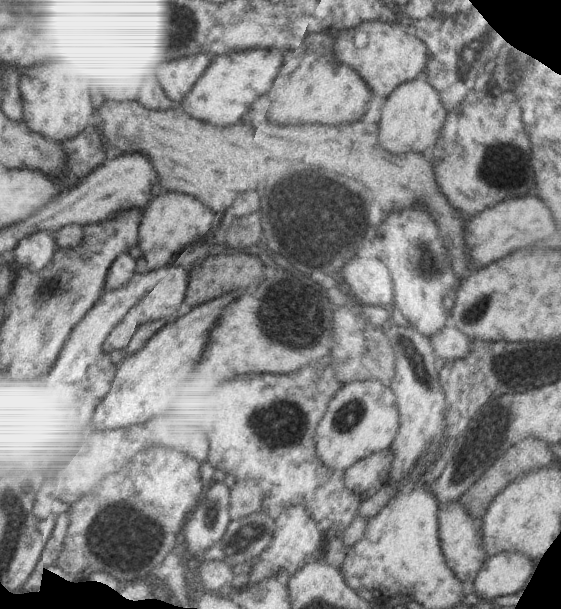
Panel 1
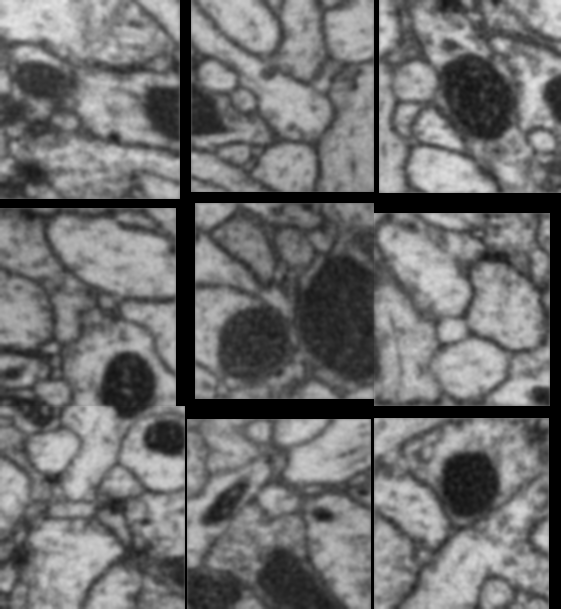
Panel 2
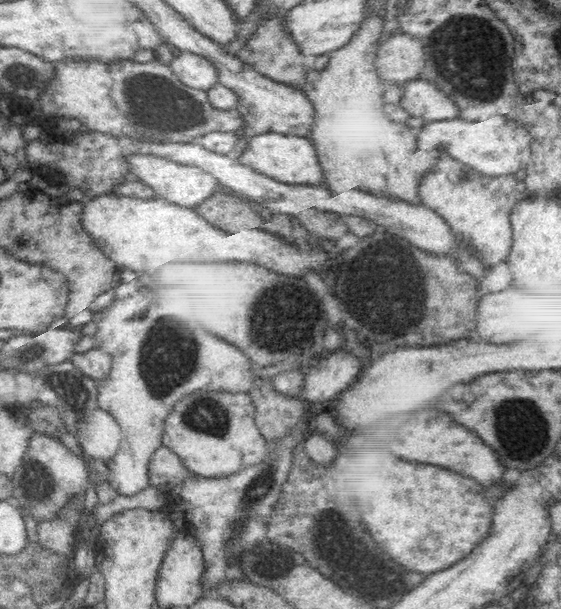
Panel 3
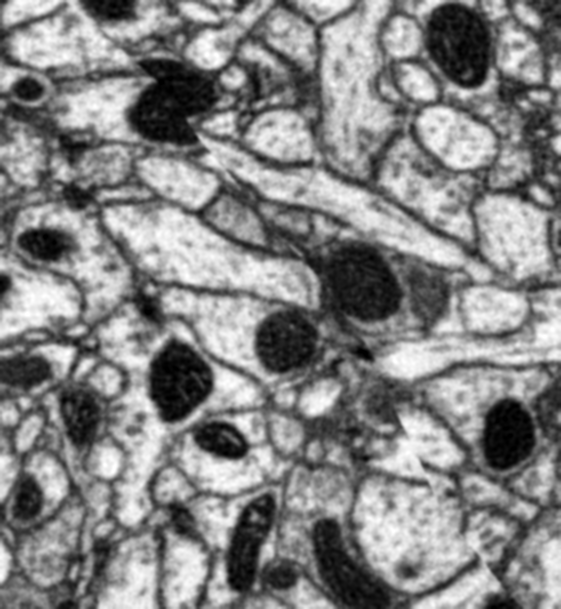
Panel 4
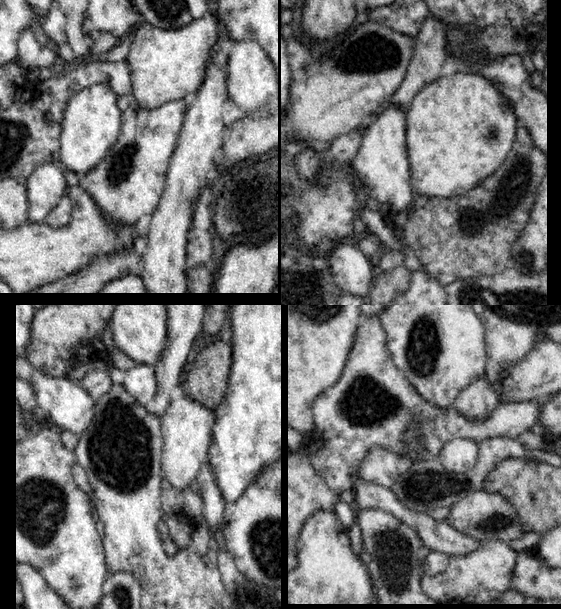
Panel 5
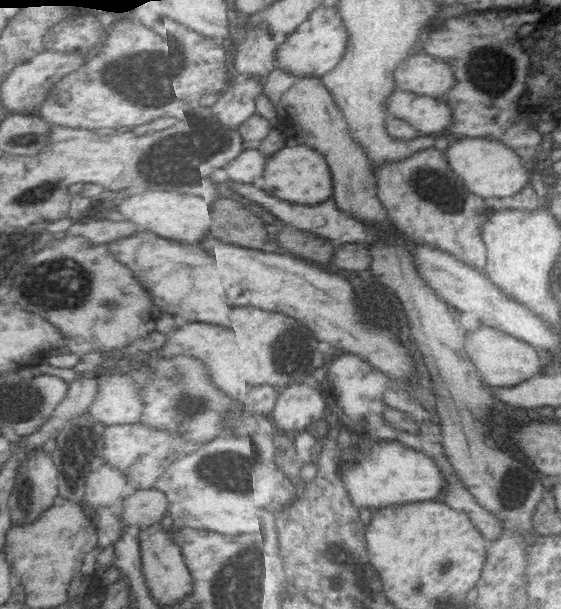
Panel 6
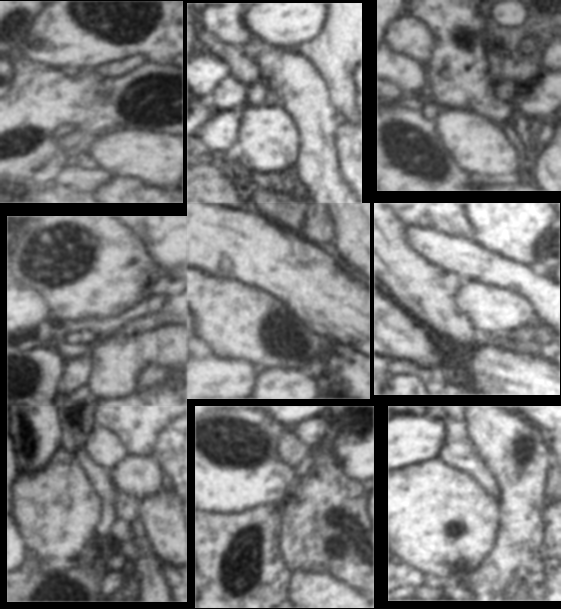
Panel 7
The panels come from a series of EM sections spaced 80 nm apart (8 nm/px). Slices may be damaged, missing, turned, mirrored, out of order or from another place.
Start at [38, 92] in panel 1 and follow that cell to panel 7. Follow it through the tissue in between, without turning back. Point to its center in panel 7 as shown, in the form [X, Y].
[298, 14]

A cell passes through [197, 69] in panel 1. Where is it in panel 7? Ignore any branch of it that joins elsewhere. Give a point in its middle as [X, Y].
[407, 74]

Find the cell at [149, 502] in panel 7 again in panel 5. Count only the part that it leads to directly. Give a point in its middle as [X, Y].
[548, 367]

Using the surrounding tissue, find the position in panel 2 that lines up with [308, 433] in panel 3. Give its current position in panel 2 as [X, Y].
[264, 478]

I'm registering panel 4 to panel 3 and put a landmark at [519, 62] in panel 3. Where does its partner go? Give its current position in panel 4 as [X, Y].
[504, 56]

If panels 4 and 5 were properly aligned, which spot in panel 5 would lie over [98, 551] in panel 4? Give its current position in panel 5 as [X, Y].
[545, 445]

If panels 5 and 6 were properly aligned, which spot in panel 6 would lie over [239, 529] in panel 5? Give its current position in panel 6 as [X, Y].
[74, 255]

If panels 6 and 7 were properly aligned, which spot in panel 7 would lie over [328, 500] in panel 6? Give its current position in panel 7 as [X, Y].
[332, 471]

